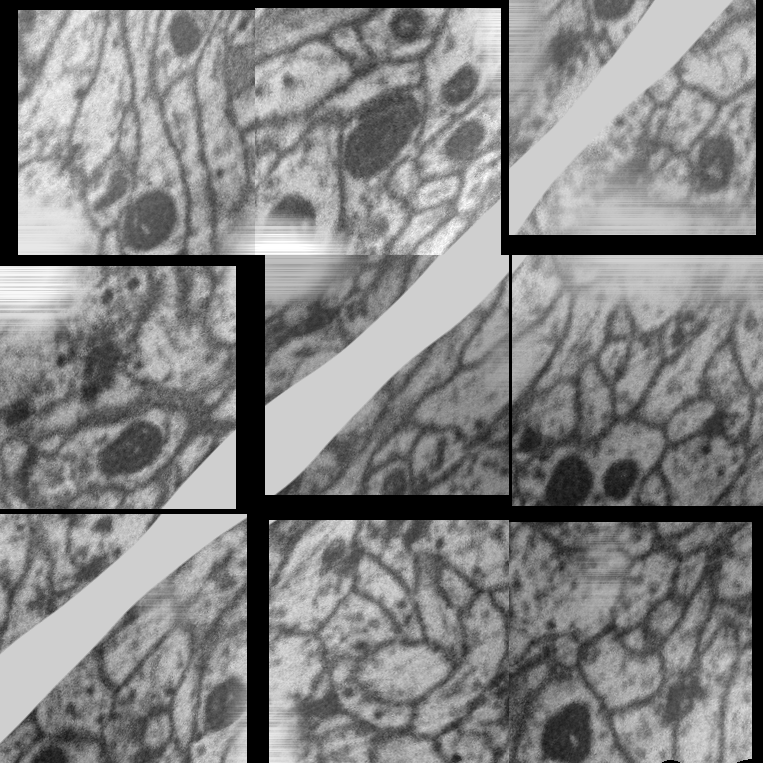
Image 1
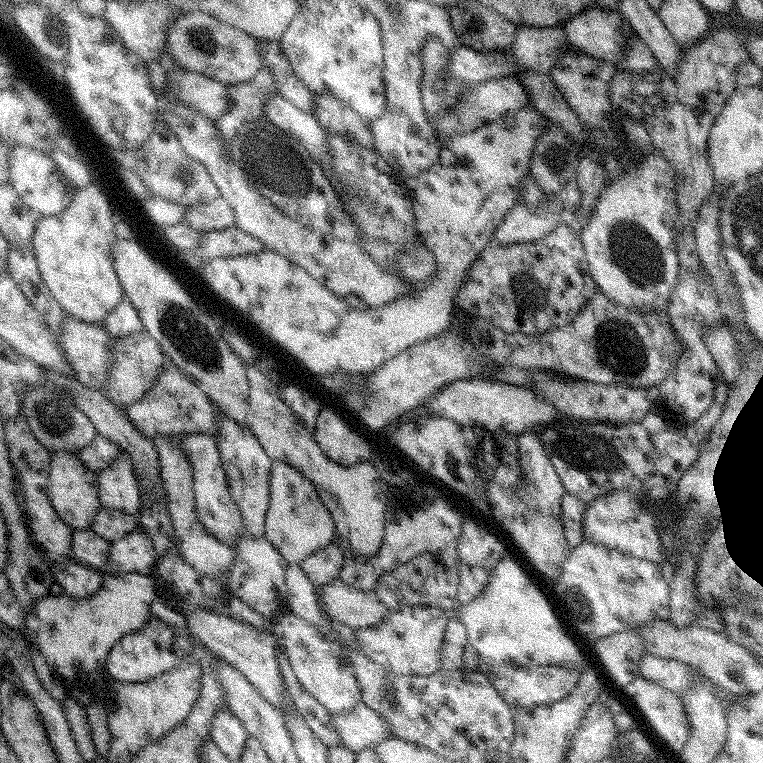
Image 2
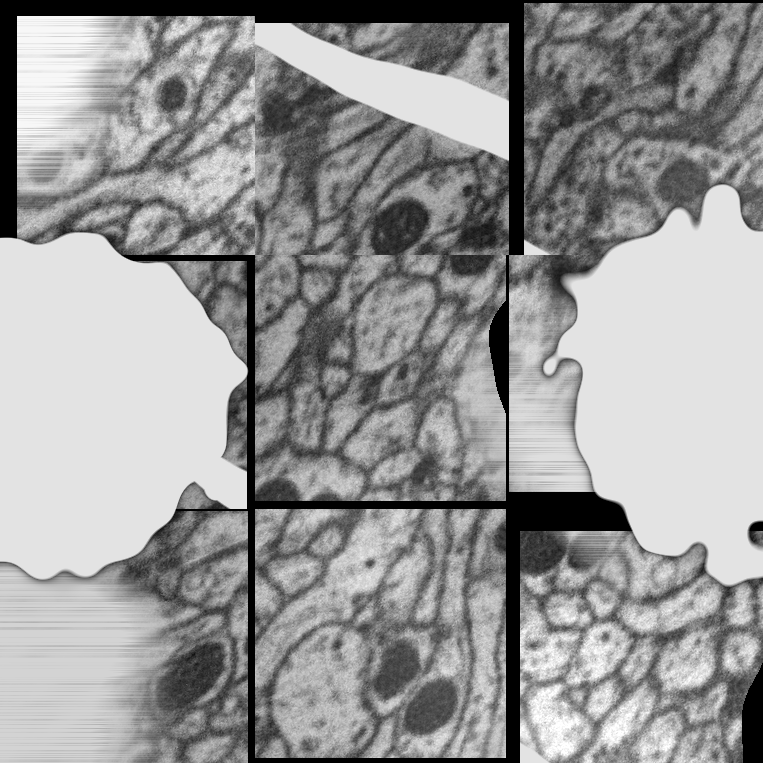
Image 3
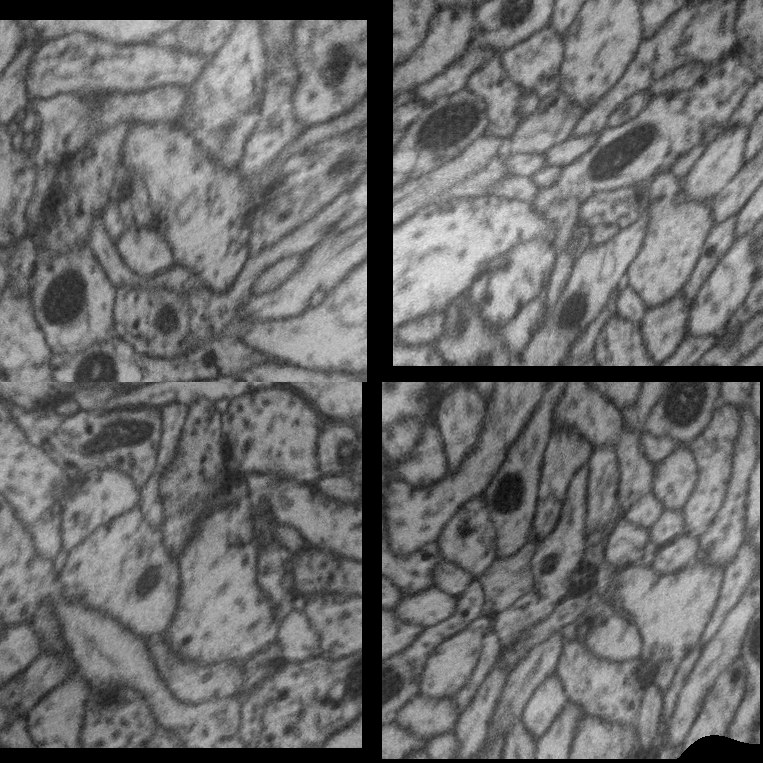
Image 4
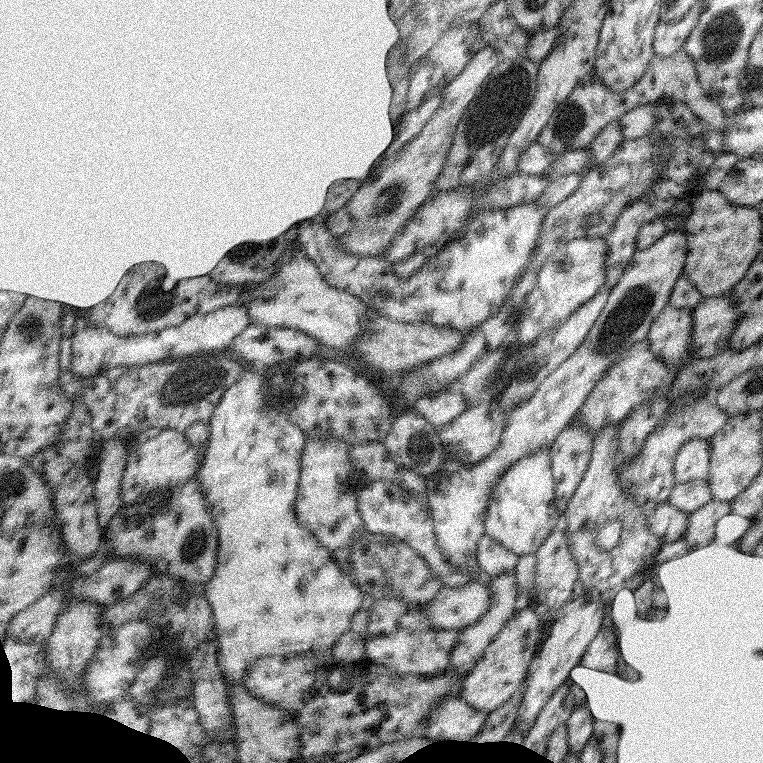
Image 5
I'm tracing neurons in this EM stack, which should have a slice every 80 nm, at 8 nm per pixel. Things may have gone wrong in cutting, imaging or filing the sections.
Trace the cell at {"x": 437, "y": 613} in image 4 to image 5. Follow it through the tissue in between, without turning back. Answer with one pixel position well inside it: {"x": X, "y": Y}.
{"x": 455, "y": 609}

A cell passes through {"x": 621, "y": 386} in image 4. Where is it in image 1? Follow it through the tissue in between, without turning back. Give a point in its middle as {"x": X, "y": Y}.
{"x": 611, "y": 360}

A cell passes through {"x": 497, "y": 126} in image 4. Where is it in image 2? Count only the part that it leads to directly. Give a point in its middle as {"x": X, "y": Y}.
{"x": 246, "y": 101}

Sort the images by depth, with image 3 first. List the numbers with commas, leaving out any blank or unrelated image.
3, 1, 5, 2, 4

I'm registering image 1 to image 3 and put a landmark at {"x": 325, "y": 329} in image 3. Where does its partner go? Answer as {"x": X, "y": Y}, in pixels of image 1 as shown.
{"x": 593, "y": 305}

